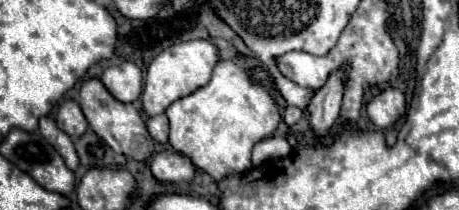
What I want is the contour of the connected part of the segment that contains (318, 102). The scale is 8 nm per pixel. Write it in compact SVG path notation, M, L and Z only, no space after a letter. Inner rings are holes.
M345 68L333 70L331 76L327 78L327 82L317 90L311 104L307 106L309 122L319 136L327 134L327 130L339 118L339 108L341 108L341 100L343 100L343 92L345 92L343 90L345 82L347 82Z

